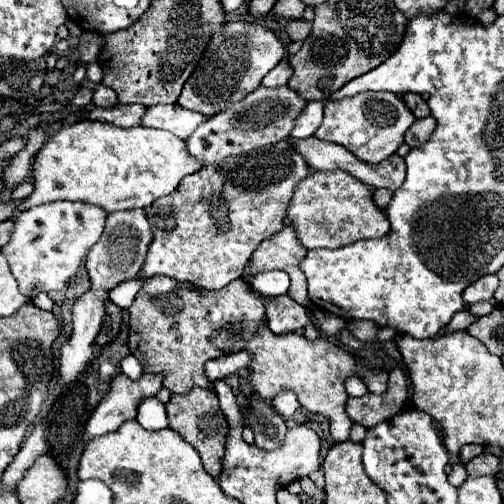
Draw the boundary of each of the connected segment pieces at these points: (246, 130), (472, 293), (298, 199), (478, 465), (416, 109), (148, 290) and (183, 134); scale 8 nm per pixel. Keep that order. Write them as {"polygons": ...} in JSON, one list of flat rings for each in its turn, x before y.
{"polygons":[[[259,86,255,92,245,96,241,102,233,104,233,108,215,114,209,122,201,124,187,140,187,148,191,156,197,156,205,160,207,164,213,164,217,160,223,160,233,154,247,154,253,148,275,144,283,138,287,138,293,130,295,118,305,108,305,100,297,96,291,88,265,88]],[[483,276,481,280,469,284,469,288,465,288,463,296,465,296,467,304,477,304,477,302,489,300,489,298,493,298,497,284,499,284,497,276]],[[313,172,297,186,287,208,287,220,297,230,305,248,341,248,363,238,379,238,389,232,389,220,373,200,371,186,353,178,349,172]],[[481,454,475,456,467,466,465,466,469,476,483,476,483,474,497,474,499,472,499,458,491,454]],[[405,94,403,100,405,100,405,104,409,106,409,110,415,114,415,118,425,118,425,116,431,114,427,102,425,102,419,94]],[[167,276,149,278,129,308,129,350,139,358,145,372,165,374,163,386,183,394,195,386,211,388,203,374,207,360,239,352,265,320,265,298,253,292,243,280,233,280,221,290,199,290,191,284,177,284]],[[169,104,169,106,149,106,145,116,141,118,141,124,147,128,169,130,181,140,185,140,205,120,207,116,203,114,181,108,179,104]]]}

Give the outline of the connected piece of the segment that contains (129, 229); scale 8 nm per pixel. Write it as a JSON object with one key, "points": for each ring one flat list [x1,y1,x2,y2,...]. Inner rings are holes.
{"points":[[141,208,109,214,105,232,103,232,101,240,89,250,89,256,87,256,87,262,85,262,89,278,91,278,91,288,93,290,97,290,97,288,111,290,117,284,135,278,137,272,141,270,143,262,145,262,145,254,147,254,147,248,149,248,151,240,153,240,151,226,149,226,147,216]]}

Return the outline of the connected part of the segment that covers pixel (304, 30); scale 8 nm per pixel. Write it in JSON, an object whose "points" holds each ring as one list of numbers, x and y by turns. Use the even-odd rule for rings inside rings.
{"points":[[303,18,289,20,285,24,285,32,287,32,287,36,291,40,305,40,309,36,309,32,311,32,311,24,307,20,303,20]]}

